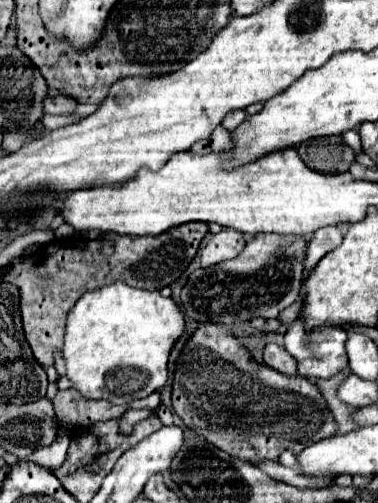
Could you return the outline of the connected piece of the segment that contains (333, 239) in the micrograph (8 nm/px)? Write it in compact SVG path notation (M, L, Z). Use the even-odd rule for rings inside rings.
M323 227L319 231L315 231L311 235L309 247L307 247L307 259L305 259L305 273L309 273L309 269L313 269L319 259L333 251L339 243L343 241L343 233L337 227Z

